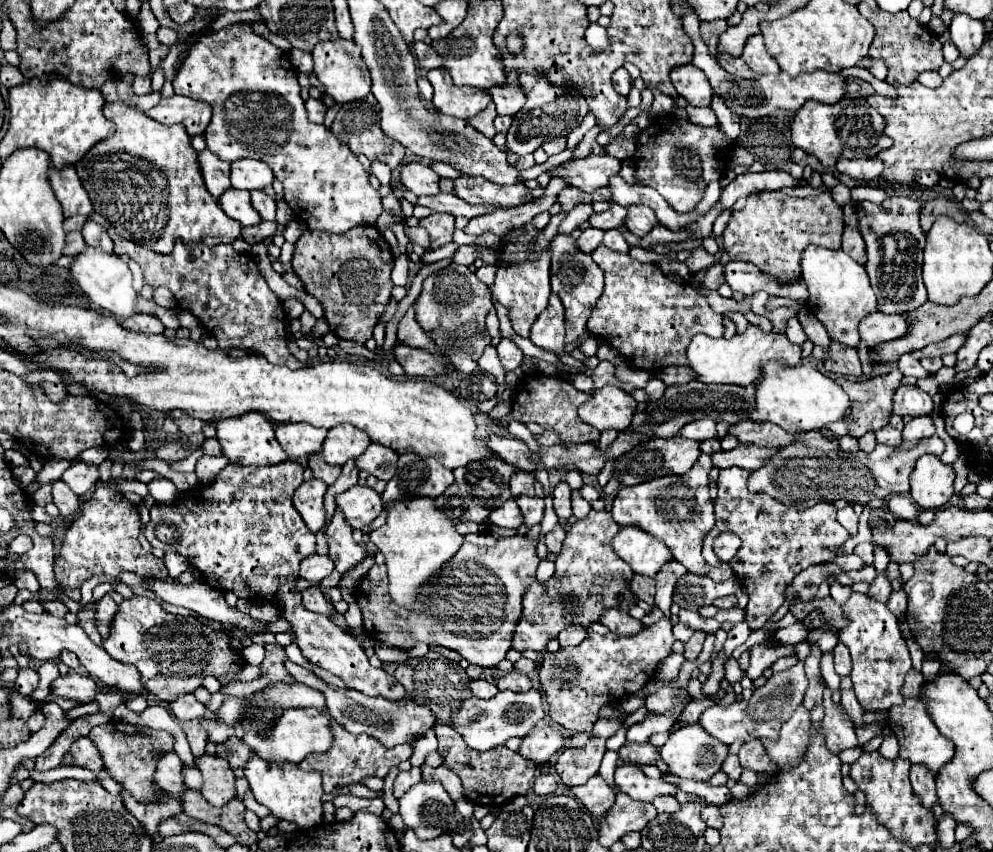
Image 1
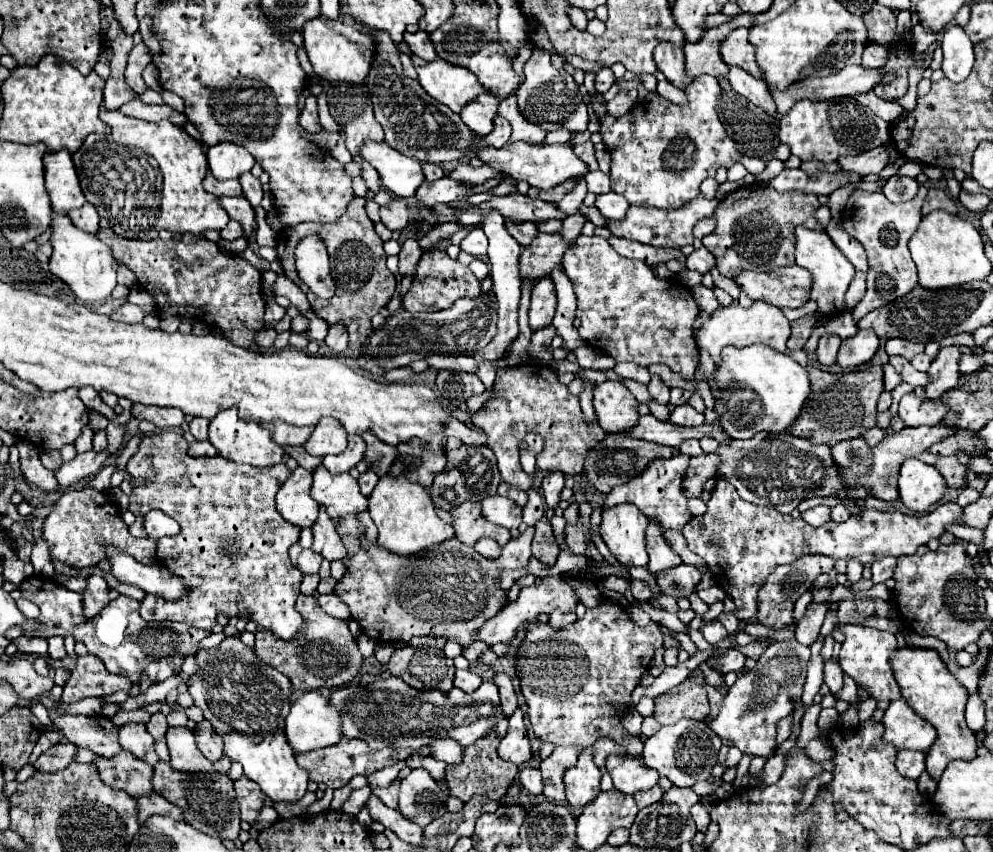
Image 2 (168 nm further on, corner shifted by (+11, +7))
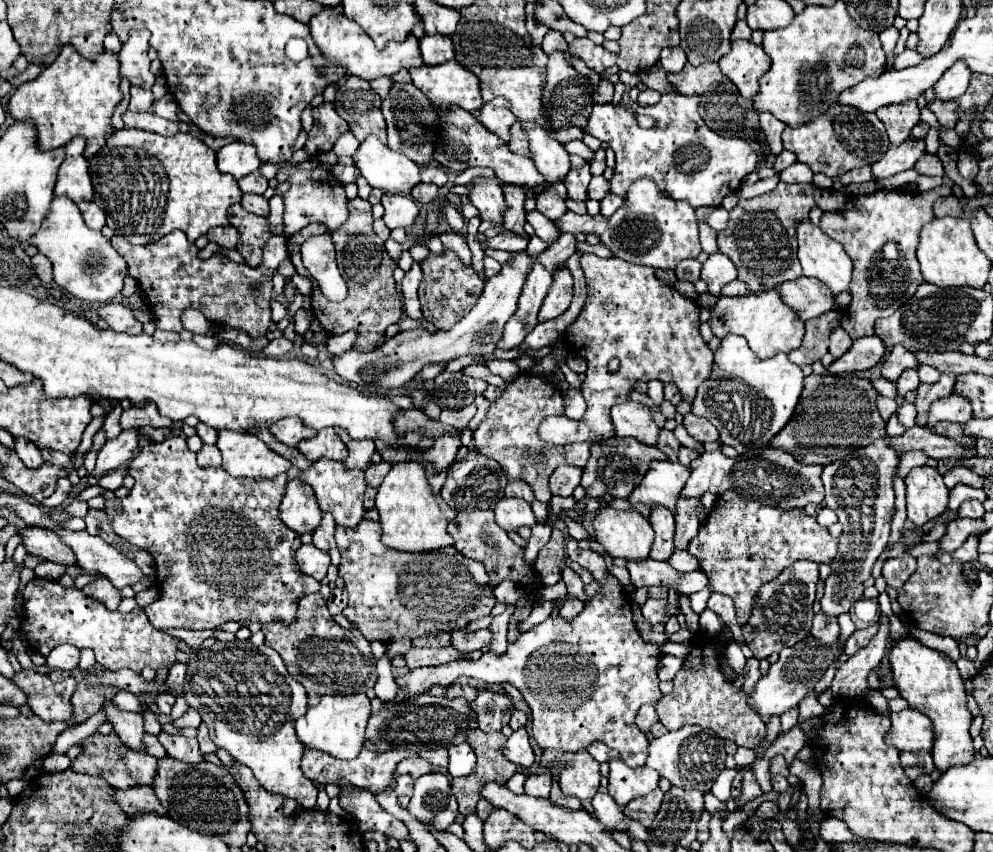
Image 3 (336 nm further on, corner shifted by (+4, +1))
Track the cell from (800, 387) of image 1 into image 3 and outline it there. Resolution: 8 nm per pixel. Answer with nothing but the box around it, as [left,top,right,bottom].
[693,335,803,453]

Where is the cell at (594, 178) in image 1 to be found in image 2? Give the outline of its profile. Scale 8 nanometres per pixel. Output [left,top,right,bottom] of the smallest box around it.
[472,141,588,191]

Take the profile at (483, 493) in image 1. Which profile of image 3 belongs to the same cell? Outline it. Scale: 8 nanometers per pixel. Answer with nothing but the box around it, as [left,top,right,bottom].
[441,451,507,511]

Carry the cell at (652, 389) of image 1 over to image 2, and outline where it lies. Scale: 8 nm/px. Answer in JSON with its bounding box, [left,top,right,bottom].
[648,377,670,405]

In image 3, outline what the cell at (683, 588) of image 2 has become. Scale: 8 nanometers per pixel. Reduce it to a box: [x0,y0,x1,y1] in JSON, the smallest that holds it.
[627,559,681,593]

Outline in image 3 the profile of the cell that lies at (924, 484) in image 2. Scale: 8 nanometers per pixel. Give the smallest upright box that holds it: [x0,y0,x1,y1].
[905,467,949,525]

